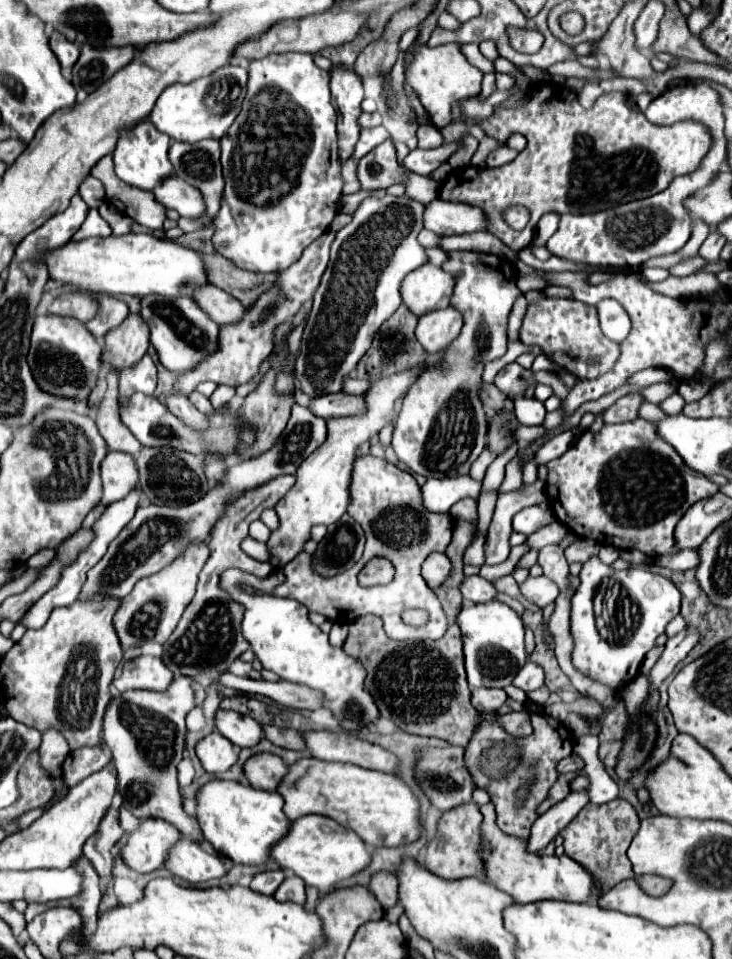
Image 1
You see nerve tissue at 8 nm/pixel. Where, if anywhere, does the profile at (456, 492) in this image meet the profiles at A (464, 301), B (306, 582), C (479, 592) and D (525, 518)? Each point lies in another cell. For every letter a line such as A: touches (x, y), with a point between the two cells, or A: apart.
A: touches (447, 477)
B: touches (426, 506)
C: apart
D: apart

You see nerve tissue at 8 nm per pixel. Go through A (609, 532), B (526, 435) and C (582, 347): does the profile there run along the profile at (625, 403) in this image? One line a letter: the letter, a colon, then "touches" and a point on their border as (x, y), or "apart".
A: touches (620, 422)
B: apart
C: apart

